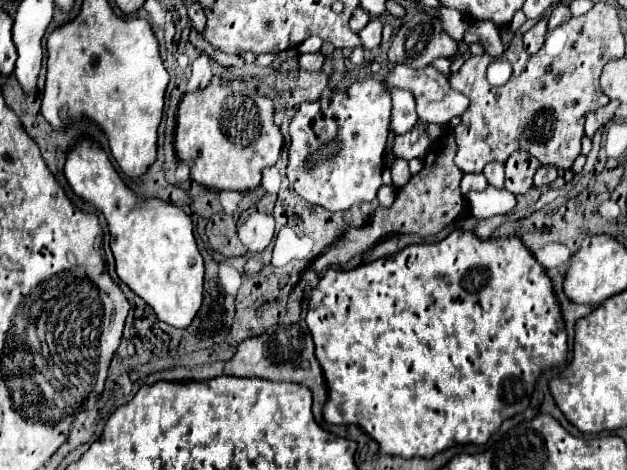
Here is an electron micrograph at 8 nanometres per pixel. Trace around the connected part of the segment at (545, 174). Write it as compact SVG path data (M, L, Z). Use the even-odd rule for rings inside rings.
M541 165L539 169L537 169L537 173L535 173L535 179L533 179L533 185L535 187L545 187L545 185L549 185L555 177L559 175L559 171L555 169L555 167L549 167L549 165Z

